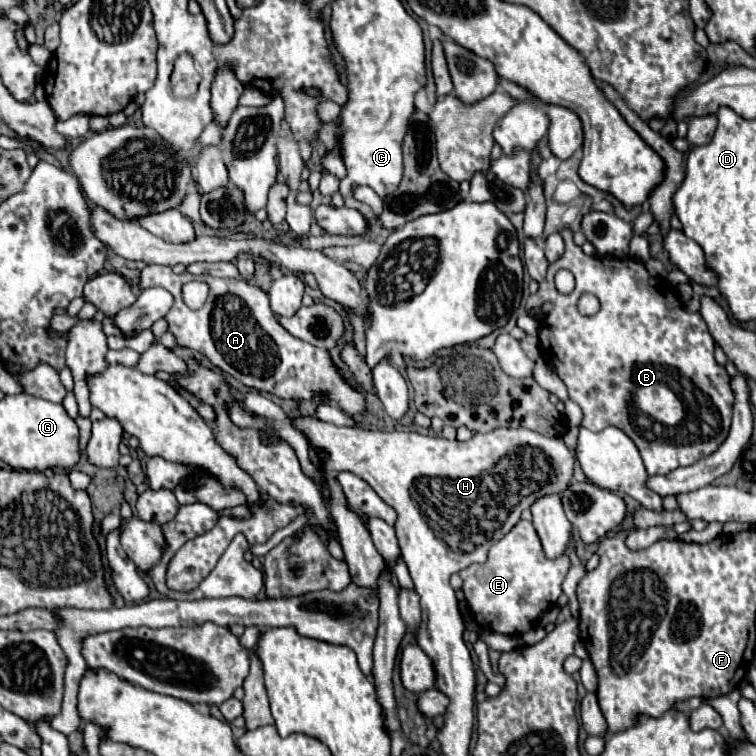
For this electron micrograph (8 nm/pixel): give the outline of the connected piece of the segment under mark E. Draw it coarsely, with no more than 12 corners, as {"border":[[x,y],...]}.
{"border":[[520,520],[460,572],[478,626],[518,636],[556,604],[548,560]]}

